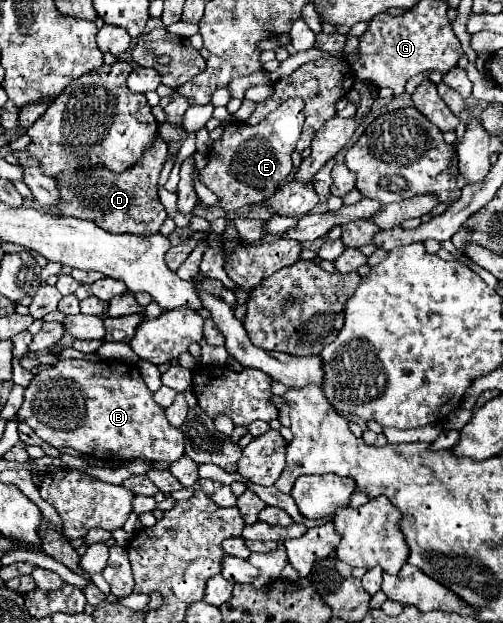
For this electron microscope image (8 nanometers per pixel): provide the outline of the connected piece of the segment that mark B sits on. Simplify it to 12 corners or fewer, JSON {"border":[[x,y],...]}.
{"border":[[63,359],[17,417],[45,443],[173,463],[183,431],[139,369]]}

